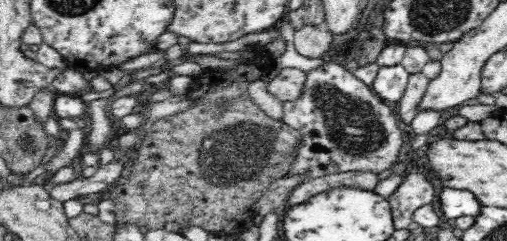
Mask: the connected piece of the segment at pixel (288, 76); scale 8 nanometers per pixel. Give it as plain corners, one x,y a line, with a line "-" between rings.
285,68
268,84
270,93
286,103
300,101
303,98
307,81
308,73
296,68

